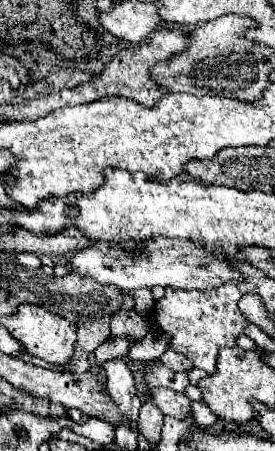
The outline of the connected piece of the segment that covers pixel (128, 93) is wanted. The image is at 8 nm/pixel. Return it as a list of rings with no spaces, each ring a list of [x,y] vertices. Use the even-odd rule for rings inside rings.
[[[159,29],[159,31],[155,31],[155,33],[149,37],[147,43],[143,43],[143,45],[139,45],[139,47],[133,47],[133,49],[125,49],[125,51],[121,51],[117,57],[113,57],[113,59],[105,65],[105,69],[103,69],[101,73],[93,75],[93,79],[101,79],[101,81],[103,81],[103,87],[105,87],[105,93],[107,93],[107,95],[121,95],[121,97],[133,99],[133,101],[137,101],[137,103],[141,103],[141,105],[145,105],[145,107],[155,105],[164,91],[165,93],[168,91],[149,79],[149,69],[151,69],[157,61],[165,61],[165,59],[177,55],[179,51],[183,51],[183,49],[187,47],[187,43],[189,43],[189,37],[187,37],[185,33],[181,33],[181,31],[177,31],[177,29]]]

